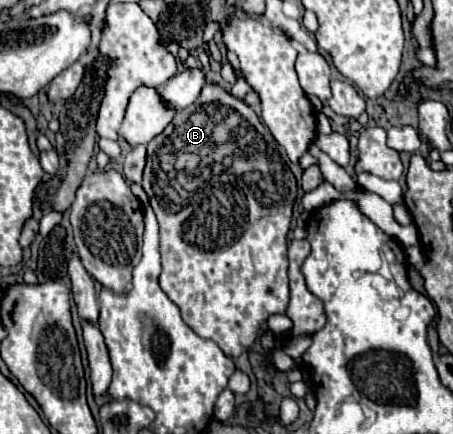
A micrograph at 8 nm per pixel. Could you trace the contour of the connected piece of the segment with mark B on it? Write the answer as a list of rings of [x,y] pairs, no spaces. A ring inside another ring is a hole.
[[[205,84],[199,98],[179,110],[171,124],[163,130],[163,134],[155,136],[147,144],[147,166],[143,174],[143,190],[149,196],[151,208],[155,210],[157,222],[159,222],[159,252],[161,252],[161,276],[159,284],[163,292],[169,296],[173,304],[179,306],[181,316],[185,324],[195,330],[201,338],[213,340],[227,356],[239,356],[243,350],[247,350],[261,328],[261,324],[267,320],[269,314],[283,314],[289,302],[289,280],[287,280],[287,234],[289,234],[289,224],[291,224],[291,214],[293,214],[293,202],[297,196],[297,182],[287,164],[281,160],[279,152],[275,152],[277,142],[271,136],[269,128],[257,118],[257,114],[239,98],[233,98],[227,90],[223,90],[217,84]],[[283,204],[283,210],[277,212],[277,206]]]

